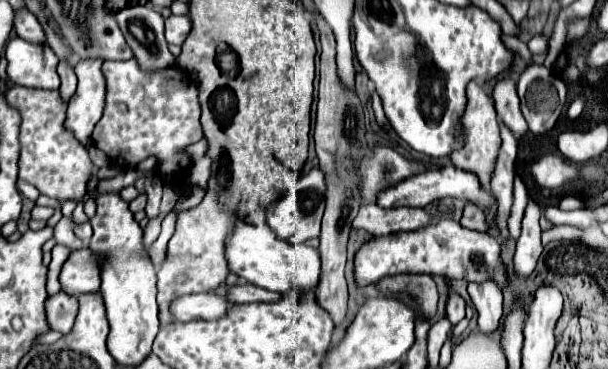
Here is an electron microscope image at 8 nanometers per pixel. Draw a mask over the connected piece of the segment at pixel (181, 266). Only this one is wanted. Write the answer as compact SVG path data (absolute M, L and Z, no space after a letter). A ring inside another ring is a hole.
M209 191L195 209L183 211L177 217L177 227L167 247L169 257L157 273L157 303L161 323L171 321L171 315L167 313L167 301L171 301L171 297L211 291L223 285L225 277L229 275L227 261L223 261L223 241L227 239L227 233L231 233L231 221L237 221L237 217L233 213L223 213L217 197L219 193Z

